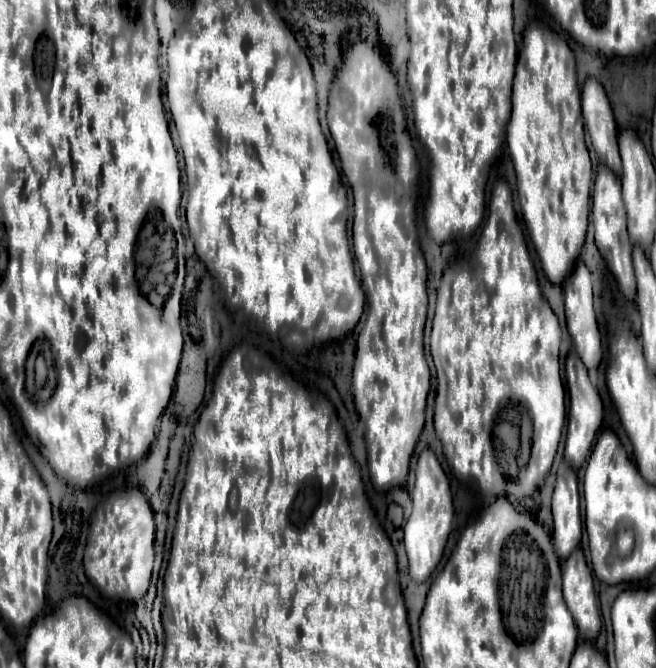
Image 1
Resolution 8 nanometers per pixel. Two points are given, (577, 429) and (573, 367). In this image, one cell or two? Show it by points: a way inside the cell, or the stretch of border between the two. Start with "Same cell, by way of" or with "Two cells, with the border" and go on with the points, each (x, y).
Same cell, by way of (581, 429), (574, 388)

